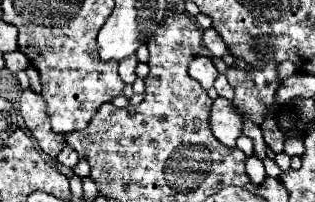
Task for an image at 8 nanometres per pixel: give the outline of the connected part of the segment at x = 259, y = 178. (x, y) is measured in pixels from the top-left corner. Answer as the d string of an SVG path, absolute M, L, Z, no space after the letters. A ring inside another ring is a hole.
M249 156L247 158L247 176L249 176L249 180L253 182L253 184L259 184L259 182L263 182L265 180L265 168L263 168L263 162L259 160L259 158L255 158L255 156Z

